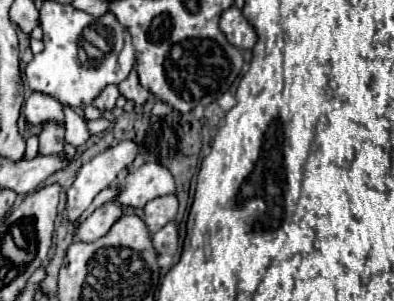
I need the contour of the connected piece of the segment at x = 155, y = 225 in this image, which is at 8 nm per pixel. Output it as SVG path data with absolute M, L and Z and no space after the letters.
M174 194L170 196L160 196L150 200L144 206L144 222L150 228L150 232L158 232L162 230L162 226L166 226L170 220L176 218L178 212L178 200Z

